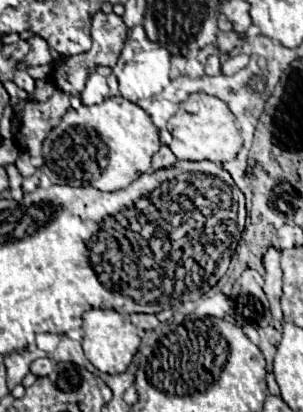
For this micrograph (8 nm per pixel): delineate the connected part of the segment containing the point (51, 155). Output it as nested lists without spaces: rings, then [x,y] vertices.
[[[110,97],[100,105],[92,105],[92,107],[80,105],[80,109],[70,109],[62,117],[60,125],[54,127],[50,135],[44,139],[42,153],[44,153],[44,165],[52,173],[48,175],[52,183],[70,185],[70,187],[92,185],[100,191],[118,191],[118,189],[128,187],[142,173],[152,171],[150,159],[158,149],[160,149],[158,129],[154,127],[150,115],[124,97]]]

